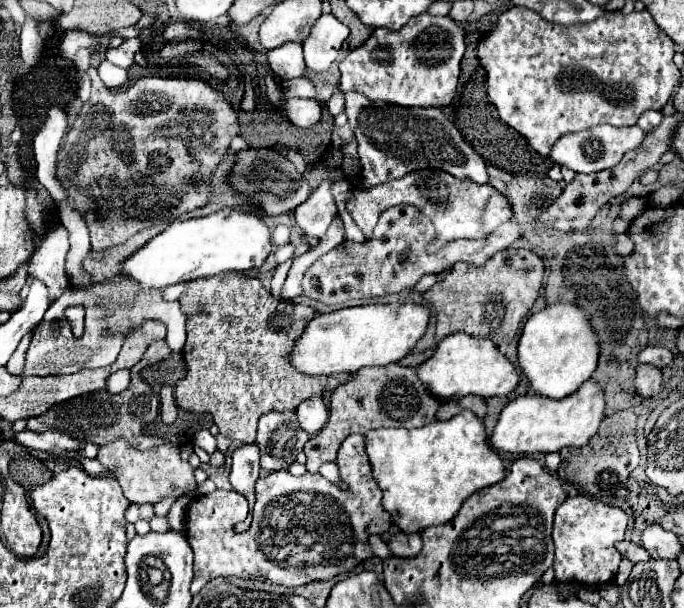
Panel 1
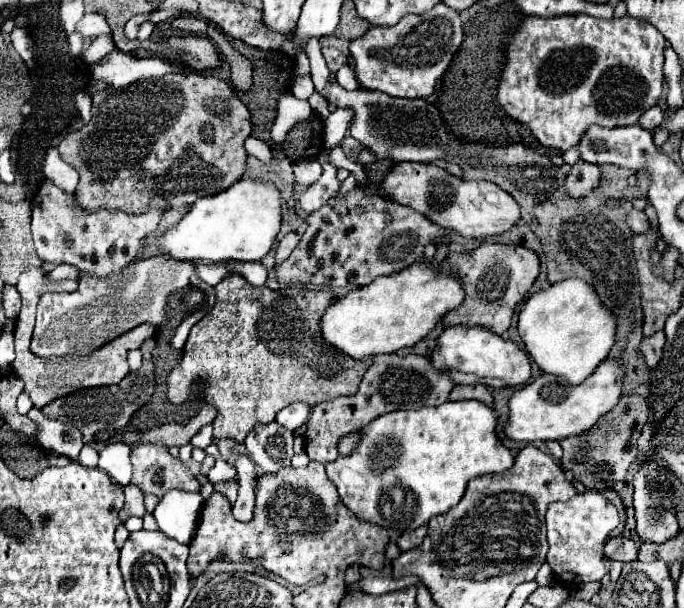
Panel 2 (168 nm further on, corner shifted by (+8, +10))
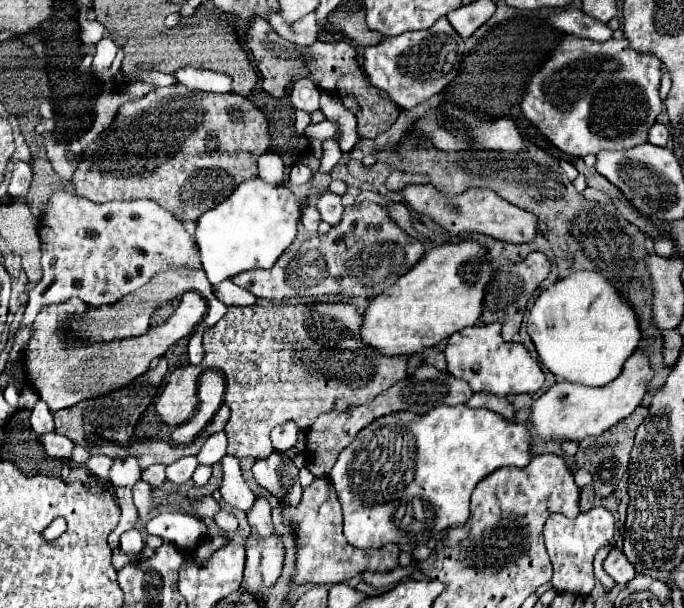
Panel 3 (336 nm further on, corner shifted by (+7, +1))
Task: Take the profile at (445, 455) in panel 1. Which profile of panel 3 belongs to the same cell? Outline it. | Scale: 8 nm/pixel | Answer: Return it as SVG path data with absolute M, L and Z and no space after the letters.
M459 404L459 406L437 406L433 408L431 412L427 414L411 414L411 412L393 412L393 414L387 414L383 418L377 418L375 422L371 422L369 426L365 426L357 436L355 440L343 448L343 452L339 454L337 458L337 464L333 466L331 474L329 474L329 480L337 492L339 502L343 506L343 518L345 518L345 536L347 536L347 542L355 548L381 548L389 542L393 544L427 544L427 540L449 528L449 526L457 526L457 524L463 524L467 522L469 518L469 500L471 500L471 492L473 488L485 478L489 476L491 472L503 468L503 466L527 466L531 462L531 434L527 430L527 426L523 424L517 424L517 422L509 422L505 420L503 416L487 410L487 408L469 408L465 404Z

